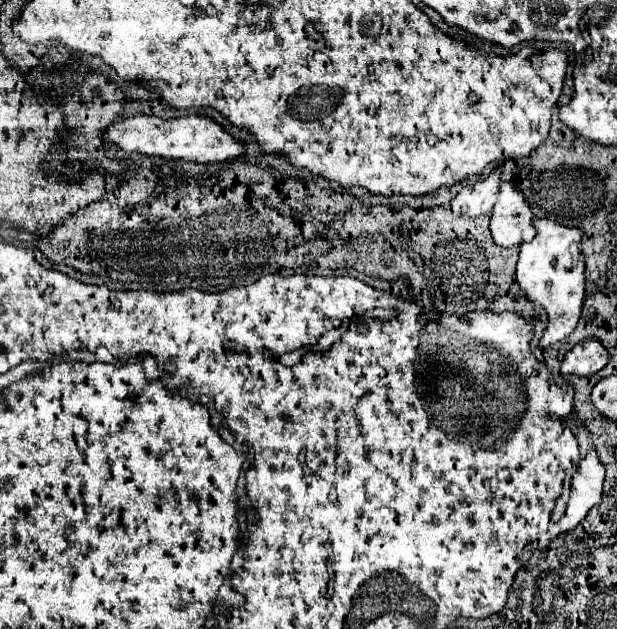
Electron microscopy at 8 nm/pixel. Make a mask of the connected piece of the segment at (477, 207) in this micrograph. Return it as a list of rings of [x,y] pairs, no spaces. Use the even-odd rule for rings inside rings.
[[[495,168],[485,180],[475,182],[473,186],[465,186],[453,200],[451,200],[451,210],[459,216],[459,214],[467,214],[467,216],[483,216],[483,214],[491,214],[497,194],[499,194],[499,176],[501,176],[501,168]]]

